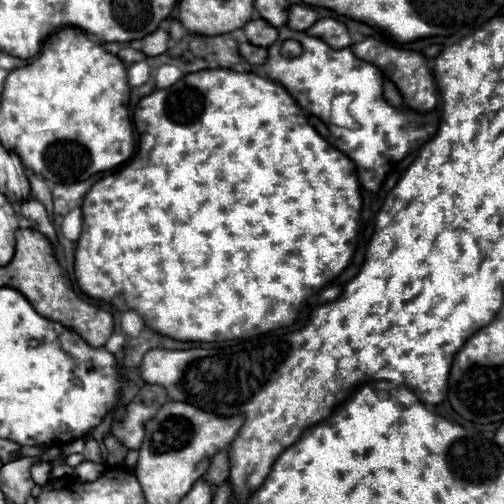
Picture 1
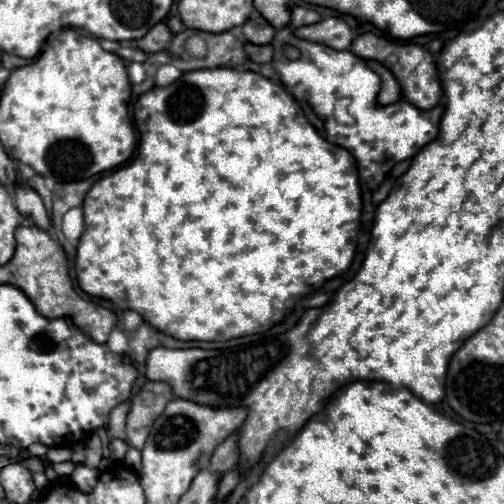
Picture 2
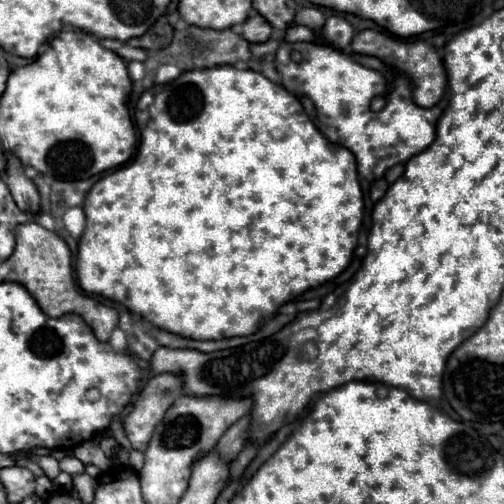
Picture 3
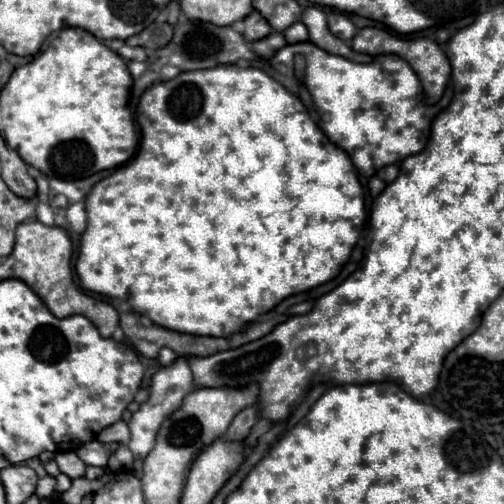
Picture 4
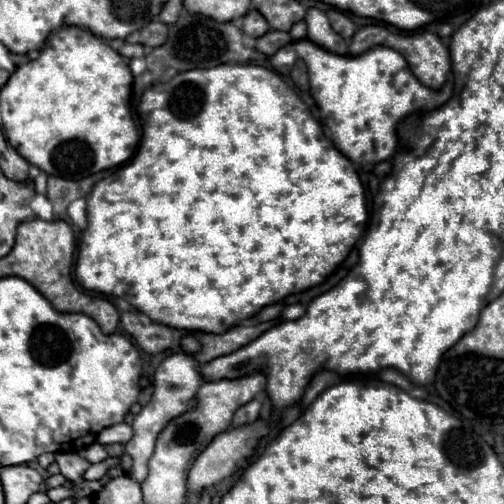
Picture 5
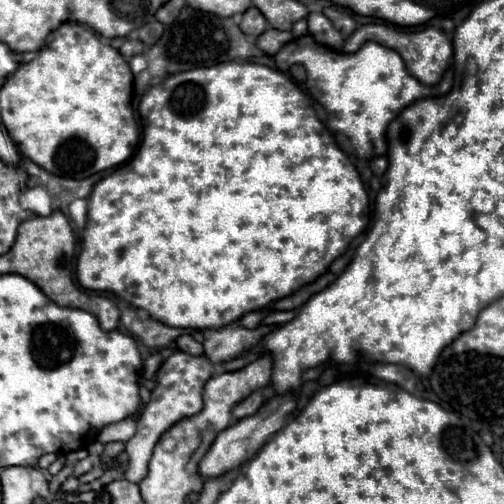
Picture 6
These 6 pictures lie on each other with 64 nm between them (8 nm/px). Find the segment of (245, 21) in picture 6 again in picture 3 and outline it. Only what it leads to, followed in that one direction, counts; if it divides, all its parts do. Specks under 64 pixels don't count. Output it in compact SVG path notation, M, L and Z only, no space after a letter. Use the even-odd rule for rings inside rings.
M254 14L244 22L244 34L242 34L248 42L268 42L272 36L272 26L260 16Z

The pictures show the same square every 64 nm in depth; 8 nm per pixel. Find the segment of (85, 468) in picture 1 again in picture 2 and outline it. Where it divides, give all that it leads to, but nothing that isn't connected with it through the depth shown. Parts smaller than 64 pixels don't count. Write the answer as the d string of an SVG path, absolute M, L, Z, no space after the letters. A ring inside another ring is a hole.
M78 464L70 478L72 478L72 482L76 484L78 490L90 492L90 490L96 486L98 476L100 476L100 470L98 470L98 468L90 468L90 466L86 466L86 464Z

